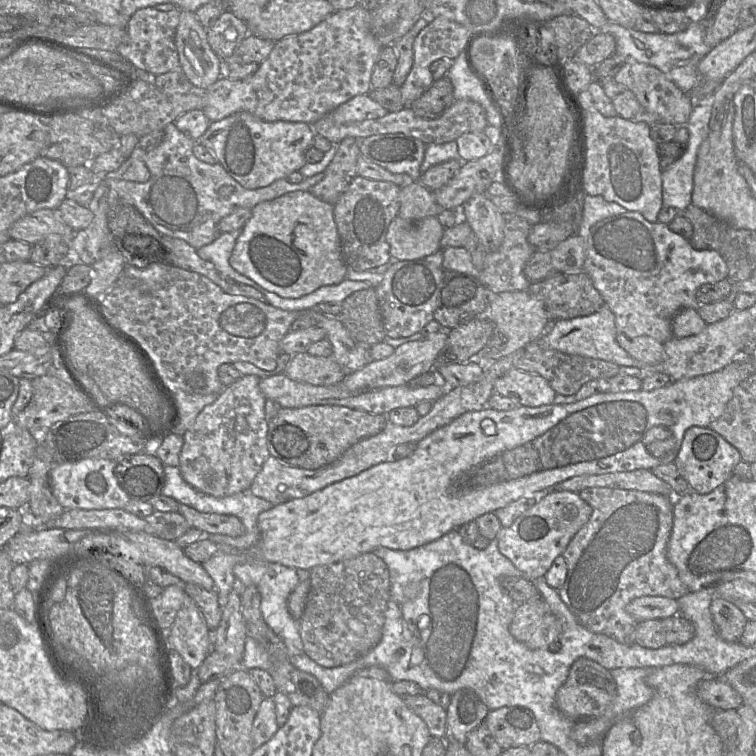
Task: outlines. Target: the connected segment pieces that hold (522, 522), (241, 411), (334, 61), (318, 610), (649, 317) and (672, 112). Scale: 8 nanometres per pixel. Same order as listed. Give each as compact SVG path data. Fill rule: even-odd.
M552 490L509 527L502 527L497 536L502 555L530 581L543 577L554 560L563 555L574 535L589 521L592 507L577 492Z
M242 375L233 384L224 387L216 400L205 406L193 425L183 435L179 468L183 479L193 488L214 497L225 497L249 489L254 478L270 456L267 448L267 420L265 397L259 387L260 378Z
M360 5L338 10L312 29L286 36L273 45L268 57L251 76L243 80L231 80L225 73L205 91L202 111L210 122L220 121L237 112L248 112L258 119L274 122L303 122L313 125L351 98L369 94L371 75L382 46L371 30L371 12Z
M373 552L309 569L311 589L300 618L304 653L317 664L333 668L366 655L382 638L385 611L390 598L390 575L385 562Z
M626 211L594 224L584 239L583 272L592 280L605 306L615 315L616 327L631 337L649 336L661 344L673 338L672 319L682 309L698 309L696 292L704 284L728 278L728 267L715 250L696 250L689 240L671 231L668 224L647 221L640 212Z
M625 62L614 79L629 88L644 108L657 114L663 121L674 125L687 124L694 99L670 81L658 68L640 62Z

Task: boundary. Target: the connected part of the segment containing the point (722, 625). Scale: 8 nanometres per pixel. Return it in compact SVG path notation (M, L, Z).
M714 597L710 611L718 635L727 642L739 642L748 619L731 601Z

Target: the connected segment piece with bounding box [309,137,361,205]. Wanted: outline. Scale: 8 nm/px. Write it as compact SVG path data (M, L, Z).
M347 137L336 146L336 154L324 171L323 179L309 192L319 200L335 205L357 174L360 155L358 140Z

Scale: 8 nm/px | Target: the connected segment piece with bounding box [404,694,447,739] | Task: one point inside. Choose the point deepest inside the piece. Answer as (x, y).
(434, 716)

